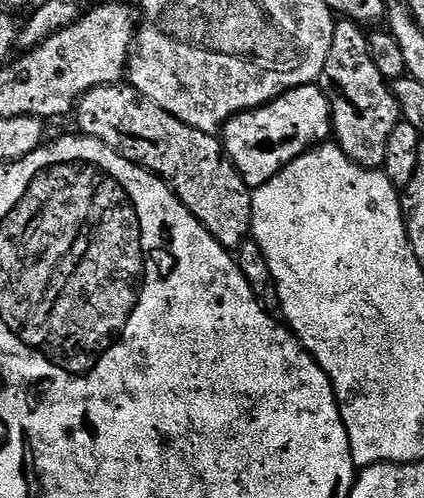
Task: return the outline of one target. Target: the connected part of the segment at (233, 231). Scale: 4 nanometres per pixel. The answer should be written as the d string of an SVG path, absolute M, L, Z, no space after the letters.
M129 83L101 85L88 91L78 99L77 113L78 125L82 128L79 130L85 136L103 141L121 157L127 157L132 164L141 165L148 172L157 173L159 177L172 183L174 192L189 207L194 218L202 222L224 248L237 250L238 246L251 236L254 223L254 194L251 186L247 185L246 178L226 156L223 142L215 134L205 133L176 119L176 115L164 111L164 107L160 107L155 101L149 101L148 98L141 96Z

